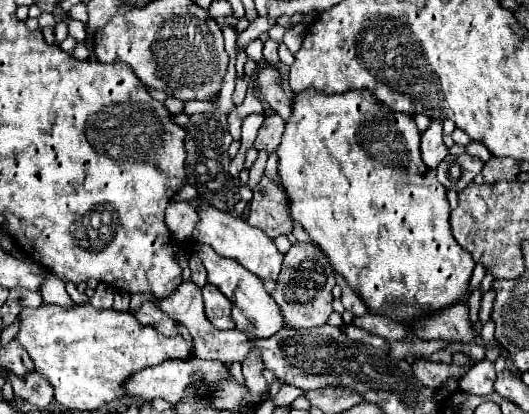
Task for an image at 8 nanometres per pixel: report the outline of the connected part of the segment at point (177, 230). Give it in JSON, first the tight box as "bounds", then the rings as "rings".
{"bounds":[165,202,199,240],"rings":[[[171,202],[165,210],[165,222],[177,240],[191,236],[199,220],[199,210],[191,202]]]}

